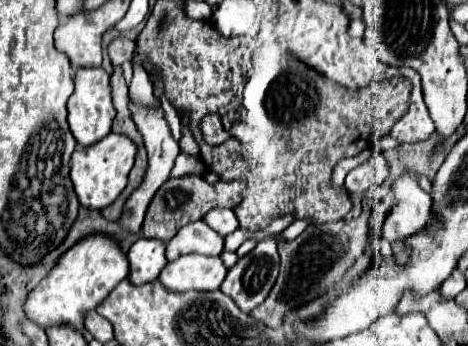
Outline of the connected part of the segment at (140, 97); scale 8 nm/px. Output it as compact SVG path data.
M138 50L134 52L132 66L134 66L134 78L130 82L130 96L132 96L132 100L138 102L138 104L146 104L146 106L158 106L160 102L152 94L152 82L150 82L150 76L144 72L144 68L140 64Z

